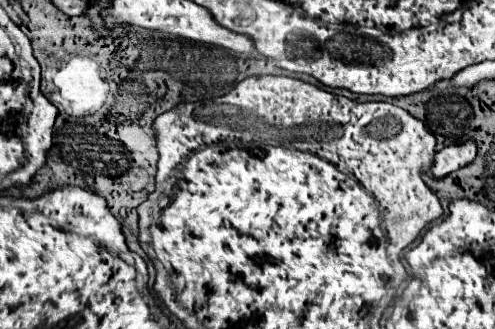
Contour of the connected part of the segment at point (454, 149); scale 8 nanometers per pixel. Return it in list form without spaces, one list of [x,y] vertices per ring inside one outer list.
[[[466,141],[462,145],[452,145],[444,147],[434,155],[434,165],[430,169],[430,177],[434,179],[444,179],[450,173],[458,171],[460,167],[472,163],[476,157],[476,145],[474,141]]]

